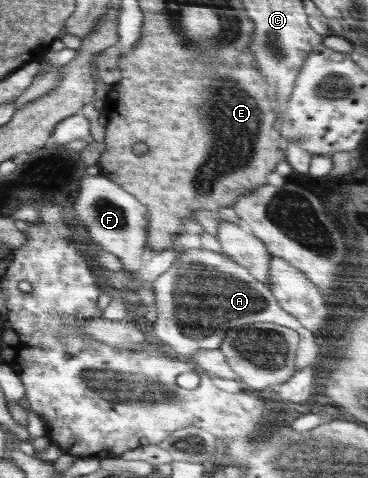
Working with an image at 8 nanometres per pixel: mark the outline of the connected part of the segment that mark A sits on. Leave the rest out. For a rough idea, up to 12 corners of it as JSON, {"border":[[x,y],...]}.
{"border":[[184,249],[153,281],[178,357],[239,326],[303,327],[232,257]]}

